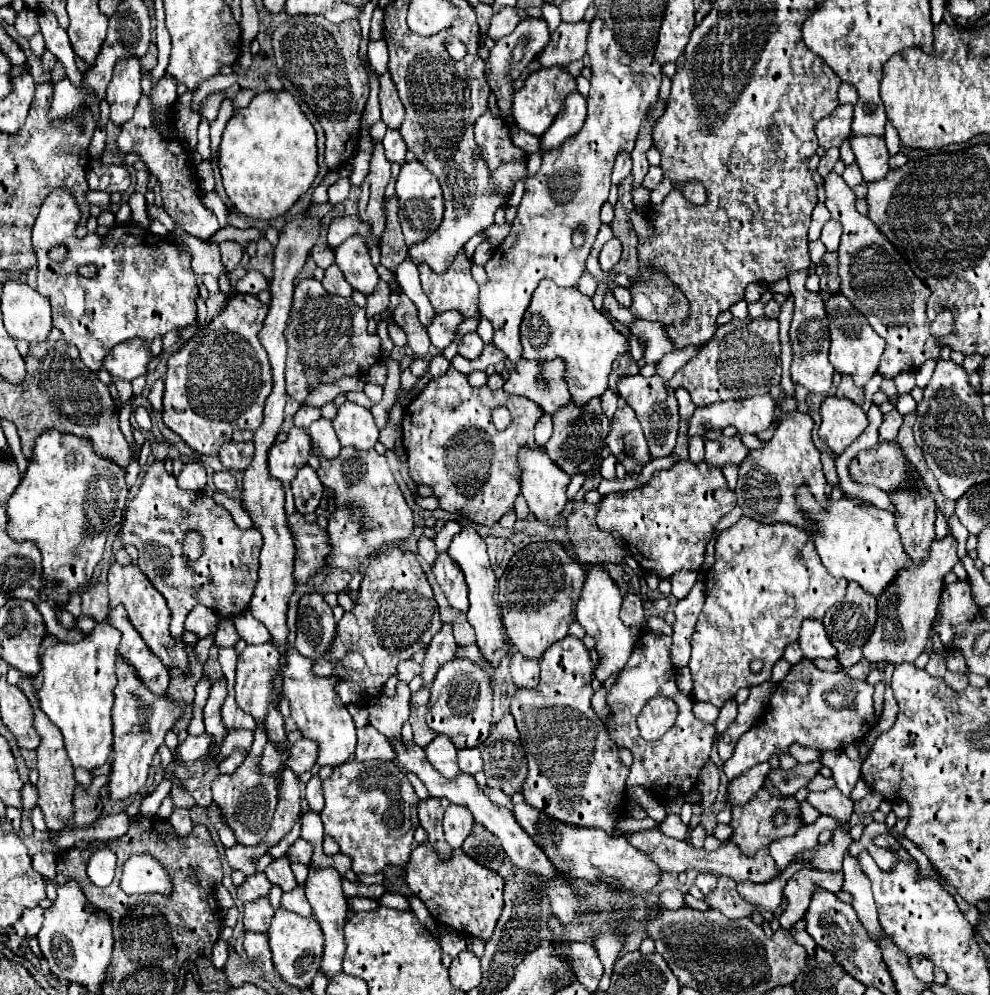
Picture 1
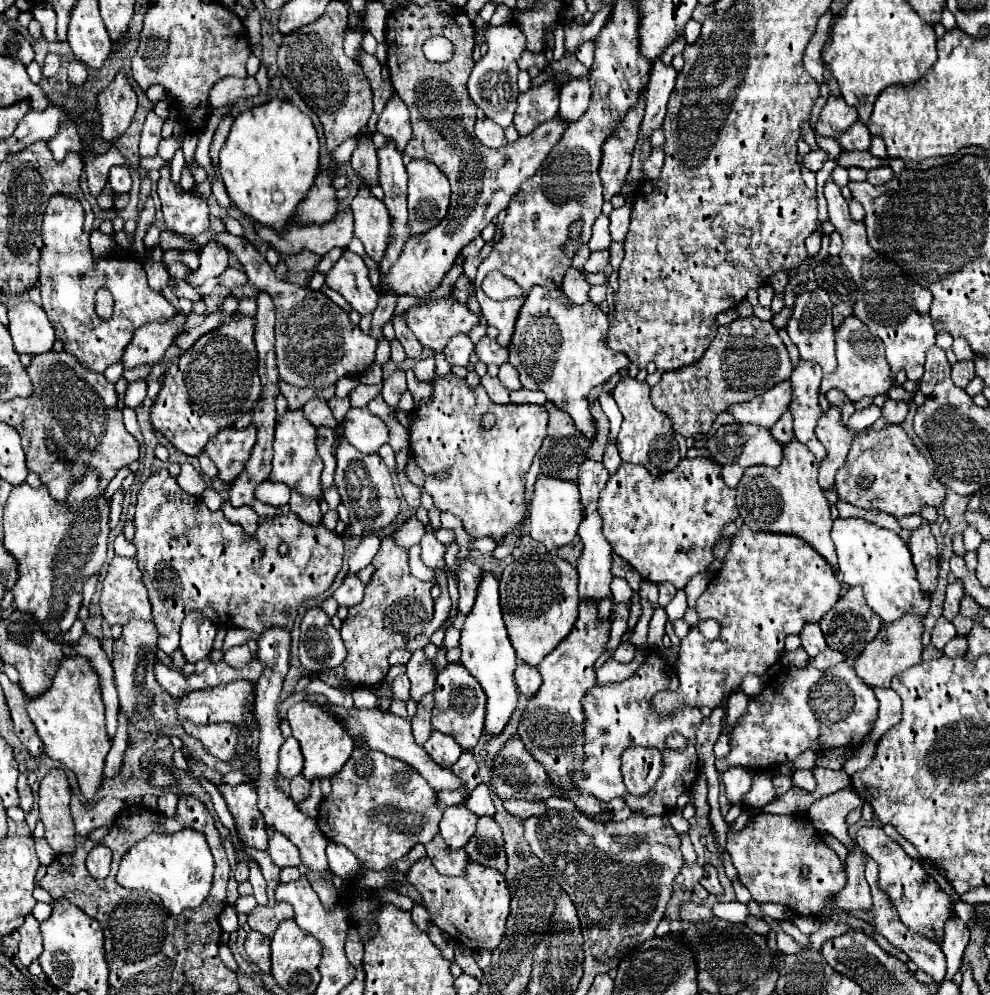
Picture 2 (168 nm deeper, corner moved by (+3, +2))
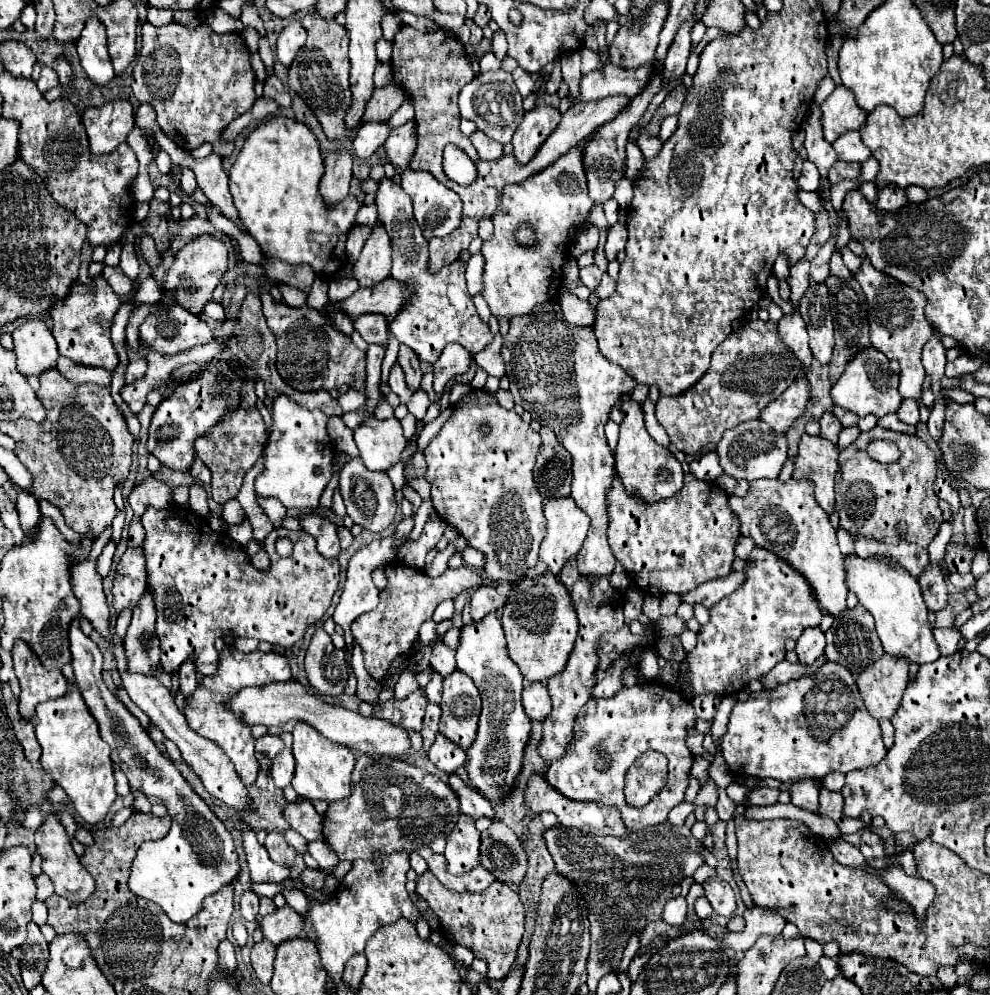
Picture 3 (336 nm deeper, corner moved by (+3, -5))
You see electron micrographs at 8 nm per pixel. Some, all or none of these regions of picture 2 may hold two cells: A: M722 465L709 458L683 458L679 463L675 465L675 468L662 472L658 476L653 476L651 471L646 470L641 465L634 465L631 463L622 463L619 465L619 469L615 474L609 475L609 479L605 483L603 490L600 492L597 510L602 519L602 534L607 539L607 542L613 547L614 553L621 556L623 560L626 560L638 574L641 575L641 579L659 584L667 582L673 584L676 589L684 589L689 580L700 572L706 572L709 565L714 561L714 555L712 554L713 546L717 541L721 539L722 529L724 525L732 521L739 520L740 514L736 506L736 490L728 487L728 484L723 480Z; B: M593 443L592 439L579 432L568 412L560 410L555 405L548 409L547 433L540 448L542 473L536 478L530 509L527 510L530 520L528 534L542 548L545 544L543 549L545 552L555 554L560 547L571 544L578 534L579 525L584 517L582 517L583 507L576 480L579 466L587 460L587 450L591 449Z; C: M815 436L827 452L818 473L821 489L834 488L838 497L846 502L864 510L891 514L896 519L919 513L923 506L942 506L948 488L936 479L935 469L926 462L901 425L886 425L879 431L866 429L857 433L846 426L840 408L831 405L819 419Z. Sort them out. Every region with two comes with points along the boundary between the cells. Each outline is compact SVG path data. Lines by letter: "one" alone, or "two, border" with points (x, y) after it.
A: one
B: two, border (541, 473), (558, 477), (575, 482)
C: two, border (857, 433), (848, 449), (844, 463), (836, 472), (833, 482), (834, 487)

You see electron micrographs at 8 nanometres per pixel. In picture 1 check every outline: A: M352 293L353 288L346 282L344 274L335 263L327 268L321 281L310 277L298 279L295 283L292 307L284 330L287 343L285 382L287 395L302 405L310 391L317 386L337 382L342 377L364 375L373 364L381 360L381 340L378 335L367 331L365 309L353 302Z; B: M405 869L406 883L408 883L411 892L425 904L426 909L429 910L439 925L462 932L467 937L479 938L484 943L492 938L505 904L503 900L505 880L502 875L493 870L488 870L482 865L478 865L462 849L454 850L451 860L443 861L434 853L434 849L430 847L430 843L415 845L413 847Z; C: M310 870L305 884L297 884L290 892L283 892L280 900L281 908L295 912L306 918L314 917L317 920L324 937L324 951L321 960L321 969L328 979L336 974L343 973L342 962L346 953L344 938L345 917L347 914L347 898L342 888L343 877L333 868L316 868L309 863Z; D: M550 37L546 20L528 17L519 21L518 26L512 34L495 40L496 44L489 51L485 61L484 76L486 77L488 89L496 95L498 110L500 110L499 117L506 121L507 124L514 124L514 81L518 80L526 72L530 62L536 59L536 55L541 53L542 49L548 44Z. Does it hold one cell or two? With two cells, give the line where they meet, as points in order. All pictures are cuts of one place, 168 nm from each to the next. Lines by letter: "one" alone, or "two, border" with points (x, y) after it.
A: two, border (321, 281), (321, 285), (330, 293), (342, 297), (350, 297)
B: one
C: two, border (304, 884), (304, 894), (313, 916)
D: one

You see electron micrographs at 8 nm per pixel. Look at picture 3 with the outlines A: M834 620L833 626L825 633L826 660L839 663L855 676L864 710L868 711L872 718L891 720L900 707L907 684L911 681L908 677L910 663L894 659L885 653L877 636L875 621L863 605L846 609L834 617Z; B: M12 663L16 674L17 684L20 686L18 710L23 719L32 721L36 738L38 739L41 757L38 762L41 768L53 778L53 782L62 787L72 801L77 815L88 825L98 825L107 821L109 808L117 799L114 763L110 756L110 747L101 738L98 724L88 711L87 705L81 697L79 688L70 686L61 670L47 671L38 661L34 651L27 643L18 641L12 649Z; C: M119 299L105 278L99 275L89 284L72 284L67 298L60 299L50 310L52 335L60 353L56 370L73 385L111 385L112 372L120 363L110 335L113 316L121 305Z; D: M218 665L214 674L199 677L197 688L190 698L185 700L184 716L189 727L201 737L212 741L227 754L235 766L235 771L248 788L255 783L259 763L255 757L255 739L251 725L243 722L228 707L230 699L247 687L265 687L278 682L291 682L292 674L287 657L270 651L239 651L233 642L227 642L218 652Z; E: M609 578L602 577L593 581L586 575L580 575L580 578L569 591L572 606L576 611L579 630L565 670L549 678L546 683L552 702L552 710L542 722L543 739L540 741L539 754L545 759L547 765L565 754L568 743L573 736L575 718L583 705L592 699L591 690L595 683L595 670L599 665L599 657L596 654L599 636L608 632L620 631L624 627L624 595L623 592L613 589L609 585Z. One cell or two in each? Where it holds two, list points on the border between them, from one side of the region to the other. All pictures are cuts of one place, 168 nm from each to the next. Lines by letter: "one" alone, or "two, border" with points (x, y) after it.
A: two, border (885, 653), (870, 665), (855, 677)
B: two, border (71, 687), (65, 694), (43, 701), (35, 709), (33, 721)
C: two, border (60, 356), (66, 356), (83, 364), (102, 367), (111, 372)
D: one
E: one

